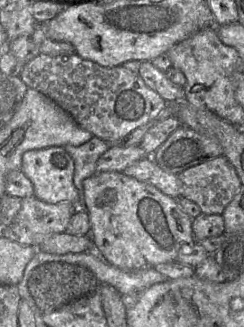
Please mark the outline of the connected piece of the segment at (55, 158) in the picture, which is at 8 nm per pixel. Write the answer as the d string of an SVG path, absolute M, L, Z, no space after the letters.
M62 146L29 150L22 157L22 172L32 182L34 196L49 204L69 201L81 207L73 183L74 161Z

